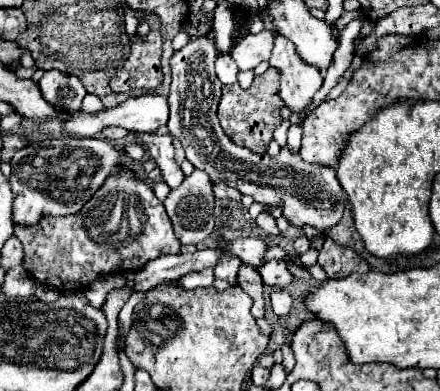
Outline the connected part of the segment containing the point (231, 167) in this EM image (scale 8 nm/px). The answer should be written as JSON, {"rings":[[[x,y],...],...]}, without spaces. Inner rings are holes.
{"rings":[[[207,38],[189,42],[171,58],[173,82],[169,94],[171,118],[169,134],[181,140],[187,160],[211,174],[213,182],[225,182],[227,186],[237,188],[241,194],[253,196],[255,202],[281,208],[287,222],[295,228],[313,226],[321,232],[339,224],[345,210],[345,192],[337,180],[333,168],[323,164],[305,162],[299,152],[283,146],[279,156],[271,158],[269,154],[253,154],[247,148],[235,146],[217,120],[217,104],[221,100],[221,88],[215,74],[215,46]]]}

